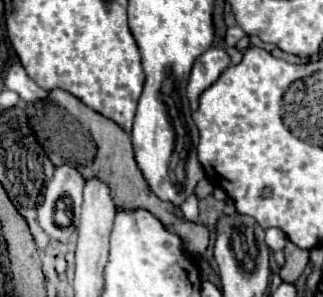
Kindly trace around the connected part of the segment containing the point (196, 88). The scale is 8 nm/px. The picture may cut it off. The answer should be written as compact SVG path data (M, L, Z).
M210 48L194 62L188 82L188 100L192 112L198 110L198 100L202 92L210 88L228 66L230 66L230 56L222 48Z

